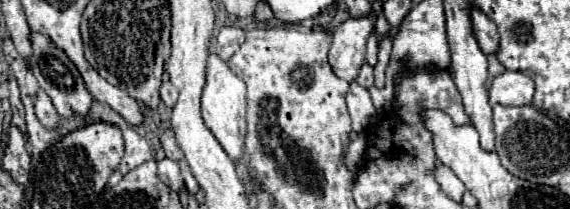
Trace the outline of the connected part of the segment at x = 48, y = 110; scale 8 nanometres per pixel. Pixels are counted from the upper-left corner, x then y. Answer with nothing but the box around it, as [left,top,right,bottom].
[35,89,61,129]

